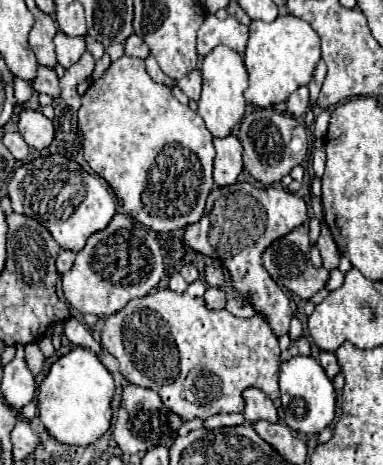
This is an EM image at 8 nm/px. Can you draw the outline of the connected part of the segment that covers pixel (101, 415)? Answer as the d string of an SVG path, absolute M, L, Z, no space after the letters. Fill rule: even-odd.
M76 347L60 357L42 381L38 389L38 417L56 441L88 447L110 429L114 393L114 379L100 363L96 353L84 347Z

